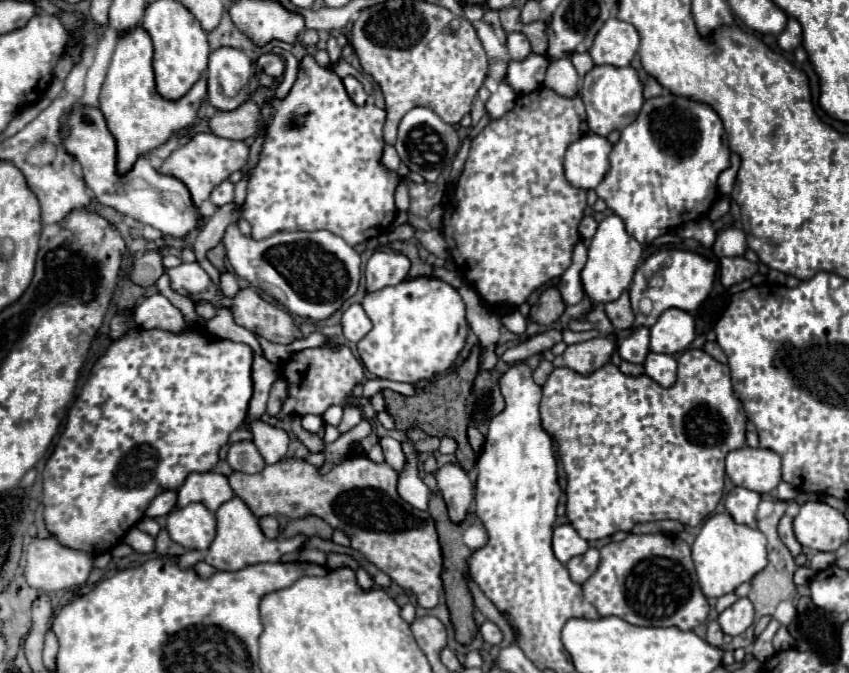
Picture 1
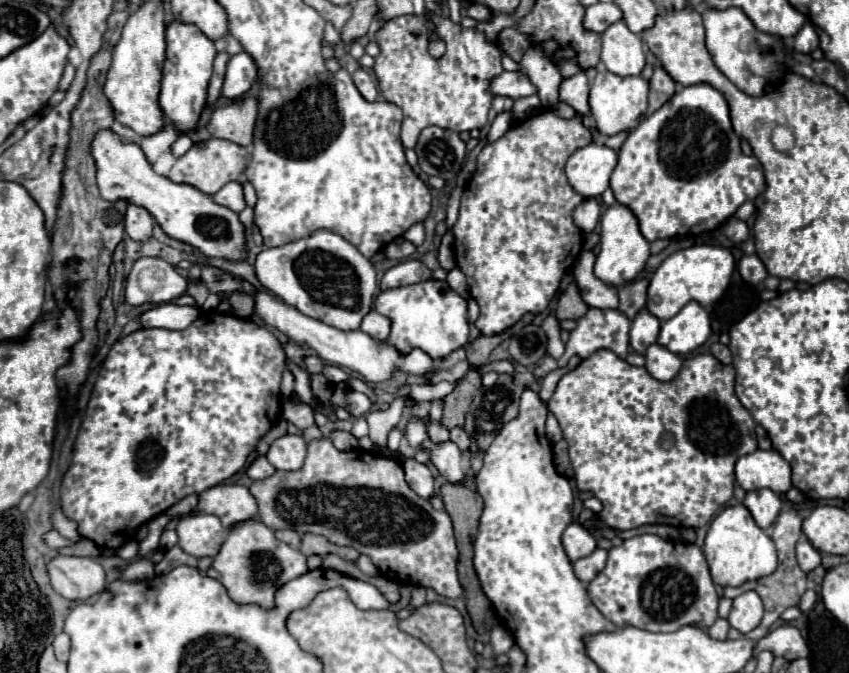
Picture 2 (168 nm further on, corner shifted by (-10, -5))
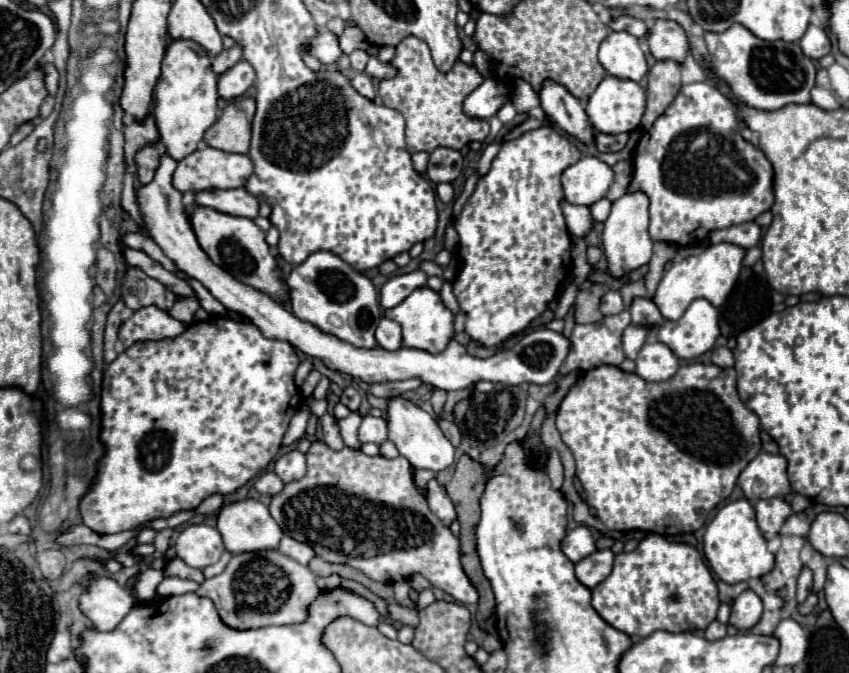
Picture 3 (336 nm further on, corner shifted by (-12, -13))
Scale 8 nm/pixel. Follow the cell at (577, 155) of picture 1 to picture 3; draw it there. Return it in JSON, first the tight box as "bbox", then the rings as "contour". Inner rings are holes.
{"bbox":[561,156,613,206],"contour":[[[583,156],[561,176],[565,200],[569,204],[591,206],[601,200],[613,182],[613,170],[595,156]]]}

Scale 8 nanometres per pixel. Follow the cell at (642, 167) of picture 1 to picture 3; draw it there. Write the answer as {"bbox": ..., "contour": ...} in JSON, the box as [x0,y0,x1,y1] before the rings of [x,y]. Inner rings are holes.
{"bbox":[629,82,773,246],"contour":[[[693,82],[681,86],[675,100],[641,136],[629,190],[643,190],[651,200],[651,240],[691,246],[703,242],[711,230],[751,222],[771,210],[773,176],[773,164],[763,150],[741,136],[729,98],[711,82]]]}

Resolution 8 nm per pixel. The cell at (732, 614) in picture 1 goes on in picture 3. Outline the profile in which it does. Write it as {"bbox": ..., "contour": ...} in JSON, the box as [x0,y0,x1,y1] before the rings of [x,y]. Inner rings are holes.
{"bbox":[729,590,761,630],"contour":[[[745,590],[743,594],[739,594],[733,604],[731,604],[731,618],[729,622],[737,628],[737,630],[749,630],[753,628],[759,618],[761,618],[761,598],[753,592],[753,590]]]}

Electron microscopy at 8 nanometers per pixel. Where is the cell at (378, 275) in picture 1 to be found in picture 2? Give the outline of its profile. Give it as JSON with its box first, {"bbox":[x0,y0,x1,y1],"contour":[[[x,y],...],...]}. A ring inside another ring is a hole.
{"bbox":[381,260,431,290],"contour":[[[405,260],[399,262],[395,266],[391,266],[383,280],[381,280],[381,290],[389,290],[389,288],[397,288],[397,286],[409,286],[409,284],[417,284],[423,280],[431,278],[431,270],[419,262],[419,260]]]}

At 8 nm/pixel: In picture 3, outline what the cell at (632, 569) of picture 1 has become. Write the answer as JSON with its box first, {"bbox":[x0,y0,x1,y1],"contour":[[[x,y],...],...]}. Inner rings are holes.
{"bbox":[593,534,719,640],"contour":[[[649,534],[633,552],[615,556],[613,572],[593,588],[593,608],[613,628],[641,640],[657,630],[703,632],[717,616],[719,596],[711,570],[693,546]]]}

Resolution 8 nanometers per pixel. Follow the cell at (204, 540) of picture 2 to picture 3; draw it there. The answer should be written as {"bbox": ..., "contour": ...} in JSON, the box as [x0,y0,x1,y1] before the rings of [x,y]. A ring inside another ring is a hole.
{"bbox":[175,524,225,570],"contour":[[[197,524],[197,526],[187,526],[177,536],[175,552],[185,564],[201,570],[209,564],[215,564],[225,552],[225,546],[217,528],[211,528],[207,524]]]}

